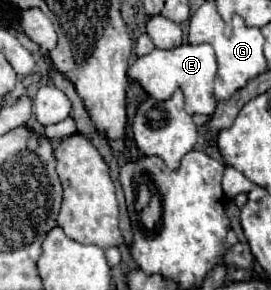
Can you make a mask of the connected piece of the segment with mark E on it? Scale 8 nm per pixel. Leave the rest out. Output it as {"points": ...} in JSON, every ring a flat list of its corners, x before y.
{"points":[[179,45,177,49,155,49,149,55,137,57,137,61,129,67,129,79,141,85,153,99,167,101,175,89,181,89,185,95,185,111,189,115,213,115,217,101,213,97,215,83,215,53,211,45]]}

